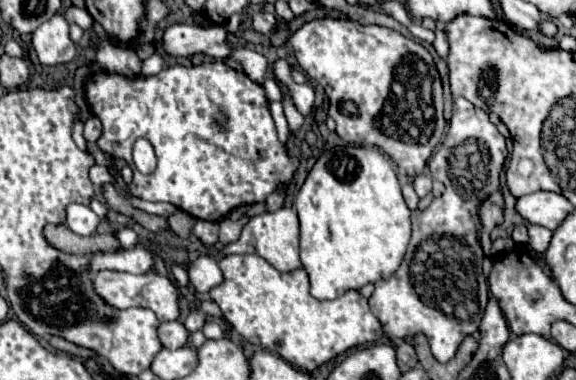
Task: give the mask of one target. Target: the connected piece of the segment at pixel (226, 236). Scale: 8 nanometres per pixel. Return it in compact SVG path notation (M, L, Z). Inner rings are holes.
M243 216L243 218L239 218L239 220L229 220L229 218L225 218L219 226L221 226L221 230L219 230L219 240L221 240L221 244L231 244L231 242L235 242L237 238L239 238L239 234L241 234L241 228L243 228L243 224L247 222L247 218Z

